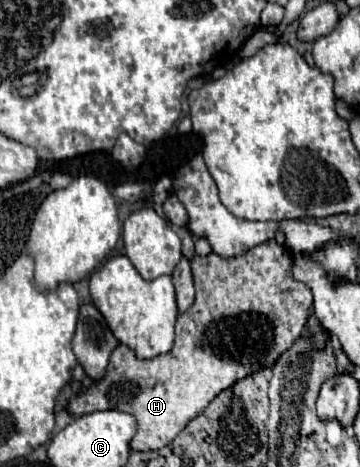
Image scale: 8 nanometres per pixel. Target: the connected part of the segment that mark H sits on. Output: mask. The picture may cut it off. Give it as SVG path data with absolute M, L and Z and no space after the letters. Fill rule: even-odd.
M267 240L245 256L233 260L225 260L213 252L209 256L195 256L191 268L197 296L193 306L177 318L173 350L151 360L139 360L133 350L119 344L111 352L105 376L99 382L93 382L83 394L69 400L67 412L71 418L81 418L97 410L127 412L137 420L137 432L129 442L131 450L161 450L175 440L175 436L209 404L209 400L213 400L217 392L233 386L237 380L249 376L249 372L257 372L257 368L273 366L277 356L301 336L303 326L313 312L313 296L309 288L291 278L291 252L275 240Z

